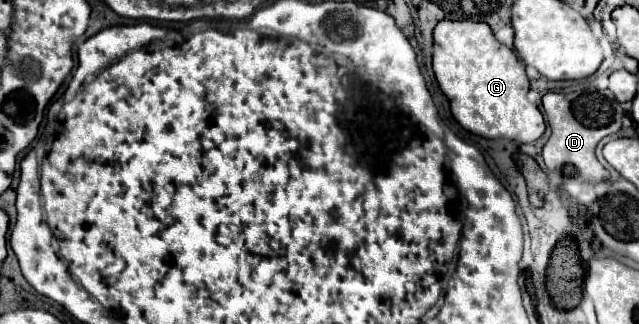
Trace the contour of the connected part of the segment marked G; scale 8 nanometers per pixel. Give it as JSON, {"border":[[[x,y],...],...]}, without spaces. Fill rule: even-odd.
{"border":[[[439,21],[435,27],[433,71],[437,83],[451,103],[455,121],[485,139],[511,139],[533,143],[545,133],[541,111],[527,99],[529,79],[525,67],[503,43],[499,43],[487,23]]]}

